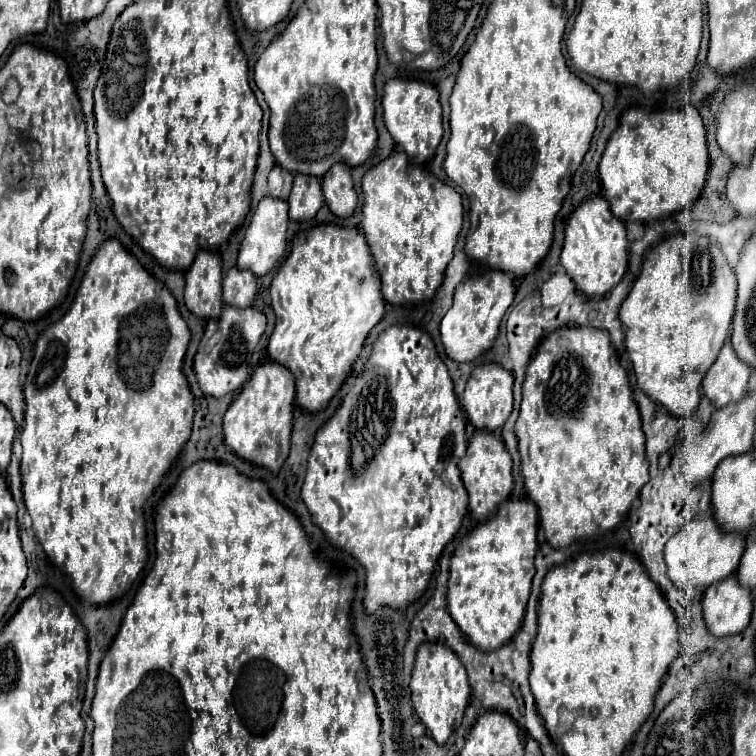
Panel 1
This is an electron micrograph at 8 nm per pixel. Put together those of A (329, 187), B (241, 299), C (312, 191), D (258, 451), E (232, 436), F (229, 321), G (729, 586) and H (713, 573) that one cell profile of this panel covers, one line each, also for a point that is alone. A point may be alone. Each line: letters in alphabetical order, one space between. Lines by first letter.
A
B
C
D E
F
G
H

